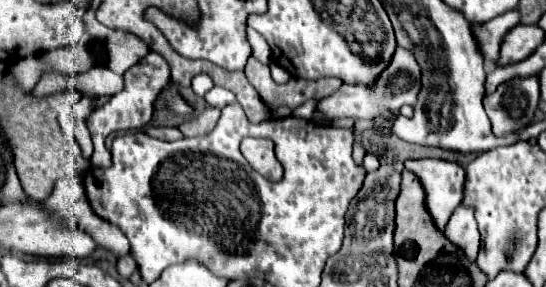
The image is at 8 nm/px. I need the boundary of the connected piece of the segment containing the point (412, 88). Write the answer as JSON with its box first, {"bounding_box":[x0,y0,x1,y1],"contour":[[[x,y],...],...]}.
{"bounding_box":[317,46,421,120],"contour":[[[397,46],[389,66],[377,76],[377,80],[371,86],[343,84],[339,88],[339,92],[335,92],[333,96],[321,98],[319,104],[317,104],[317,110],[323,112],[329,118],[345,118],[345,116],[349,116],[349,118],[367,118],[367,120],[371,120],[375,116],[381,116],[383,112],[399,110],[403,104],[413,106],[417,102],[419,88],[421,88],[421,70],[419,70],[419,64],[417,64],[413,52],[407,50],[407,48]]]}

